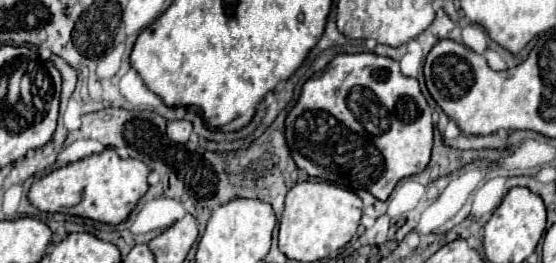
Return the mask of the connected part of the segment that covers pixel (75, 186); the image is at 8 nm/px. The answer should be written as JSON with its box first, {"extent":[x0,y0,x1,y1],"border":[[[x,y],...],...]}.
{"extent":[28,147,148,223],"border":[[[108,147],[102,153],[88,155],[76,163],[58,167],[32,183],[28,199],[30,203],[46,213],[60,213],[68,207],[84,203],[78,209],[80,217],[90,217],[102,223],[122,223],[136,207],[138,199],[148,191],[148,167],[138,159],[122,159],[116,149]]]}

